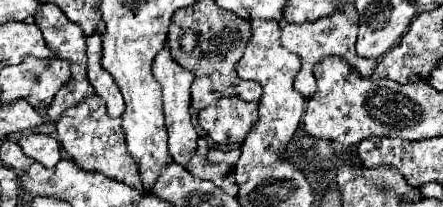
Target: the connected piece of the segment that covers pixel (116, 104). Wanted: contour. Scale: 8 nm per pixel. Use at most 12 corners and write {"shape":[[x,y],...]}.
{"shape":[[100,36],[86,38],[88,80],[106,102],[108,116],[124,112],[114,78],[100,64]]}

